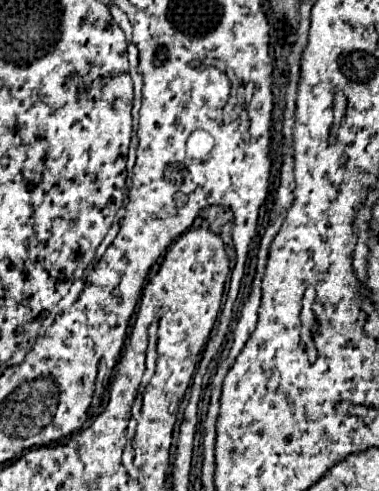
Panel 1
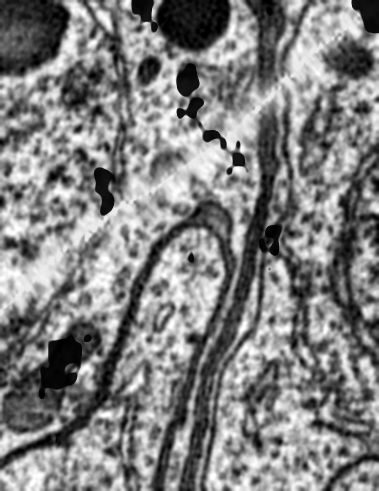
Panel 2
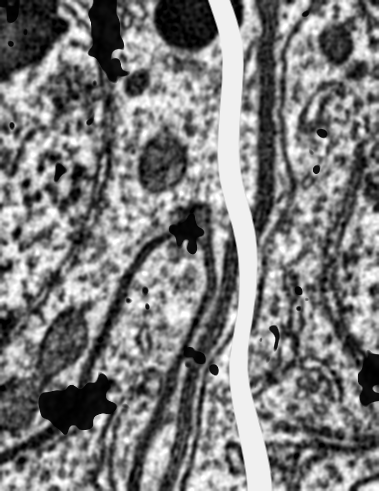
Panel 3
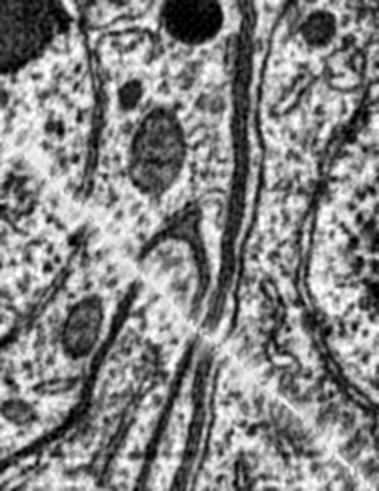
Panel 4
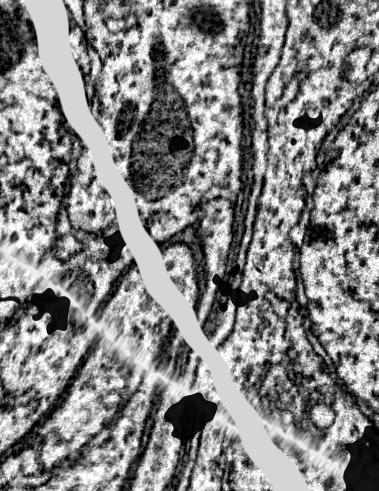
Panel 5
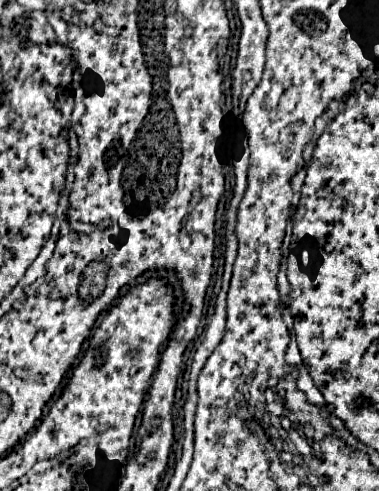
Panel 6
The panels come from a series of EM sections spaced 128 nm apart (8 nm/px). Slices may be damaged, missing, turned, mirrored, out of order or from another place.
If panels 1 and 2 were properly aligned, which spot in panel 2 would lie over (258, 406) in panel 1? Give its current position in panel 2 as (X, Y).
(262, 403)

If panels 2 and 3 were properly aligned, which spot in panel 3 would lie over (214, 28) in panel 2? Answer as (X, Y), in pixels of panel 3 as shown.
(209, 26)

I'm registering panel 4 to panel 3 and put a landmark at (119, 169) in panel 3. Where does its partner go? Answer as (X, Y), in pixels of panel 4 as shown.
(119, 164)

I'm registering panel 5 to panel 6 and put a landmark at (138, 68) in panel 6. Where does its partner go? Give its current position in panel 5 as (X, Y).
(138, 63)

